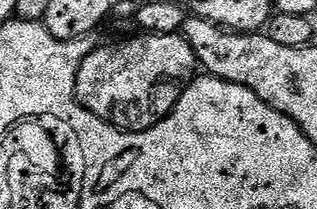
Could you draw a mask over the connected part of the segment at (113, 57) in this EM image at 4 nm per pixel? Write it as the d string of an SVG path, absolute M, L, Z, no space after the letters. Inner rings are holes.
M144 33L139 36L104 45L101 49L100 46L93 48L92 53L82 59L76 76L76 97L81 107L98 115L98 119L106 124L129 133L140 133L167 117L198 73L194 51L180 33Z

